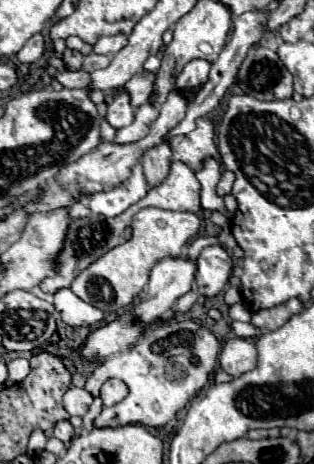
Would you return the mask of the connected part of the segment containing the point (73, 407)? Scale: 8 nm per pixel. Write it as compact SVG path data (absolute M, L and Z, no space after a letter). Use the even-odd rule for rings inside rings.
M70 388L64 394L64 408L70 416L84 416L92 404L92 396L84 388Z

